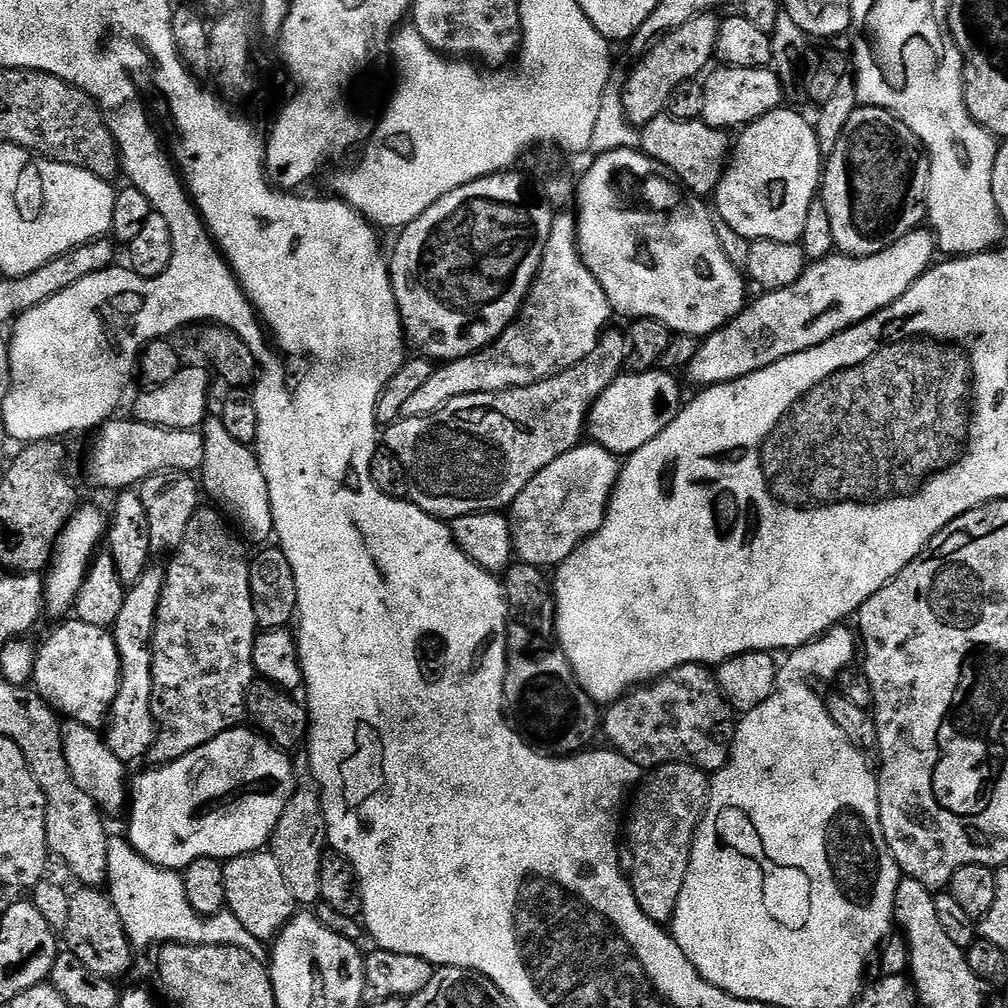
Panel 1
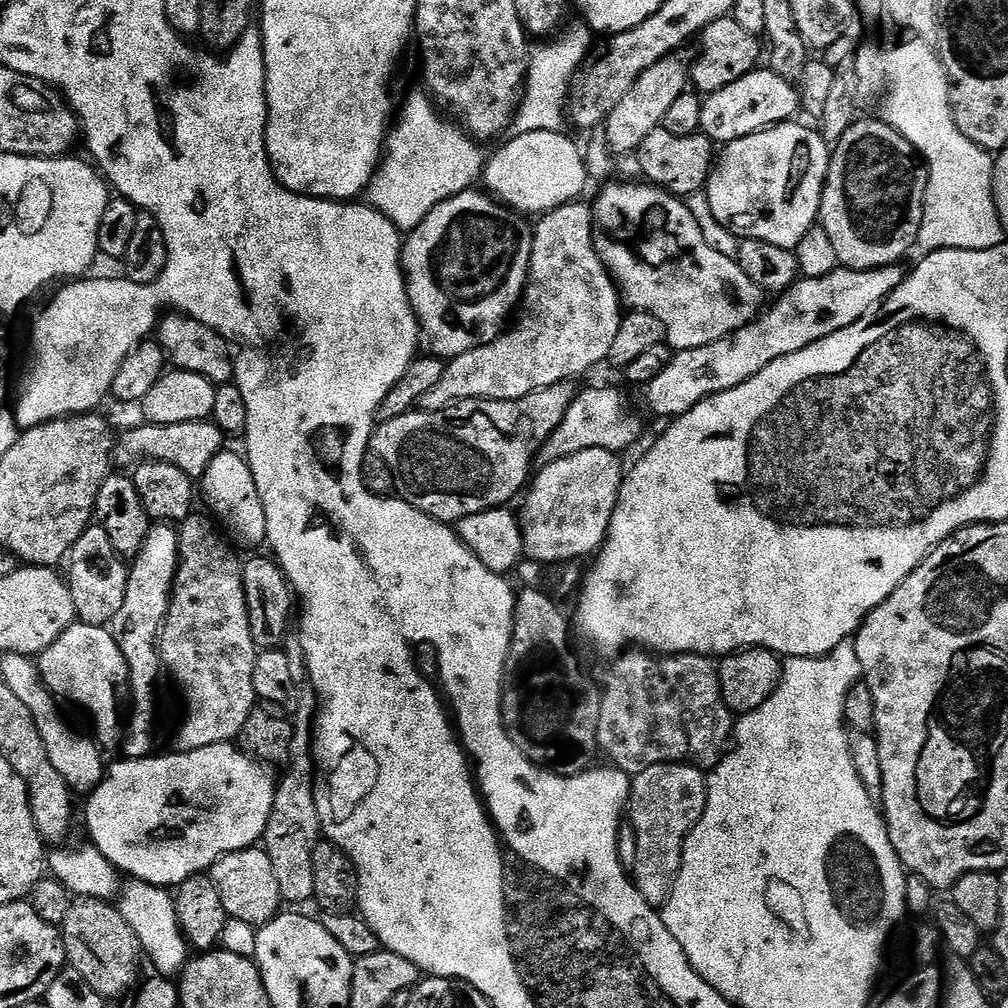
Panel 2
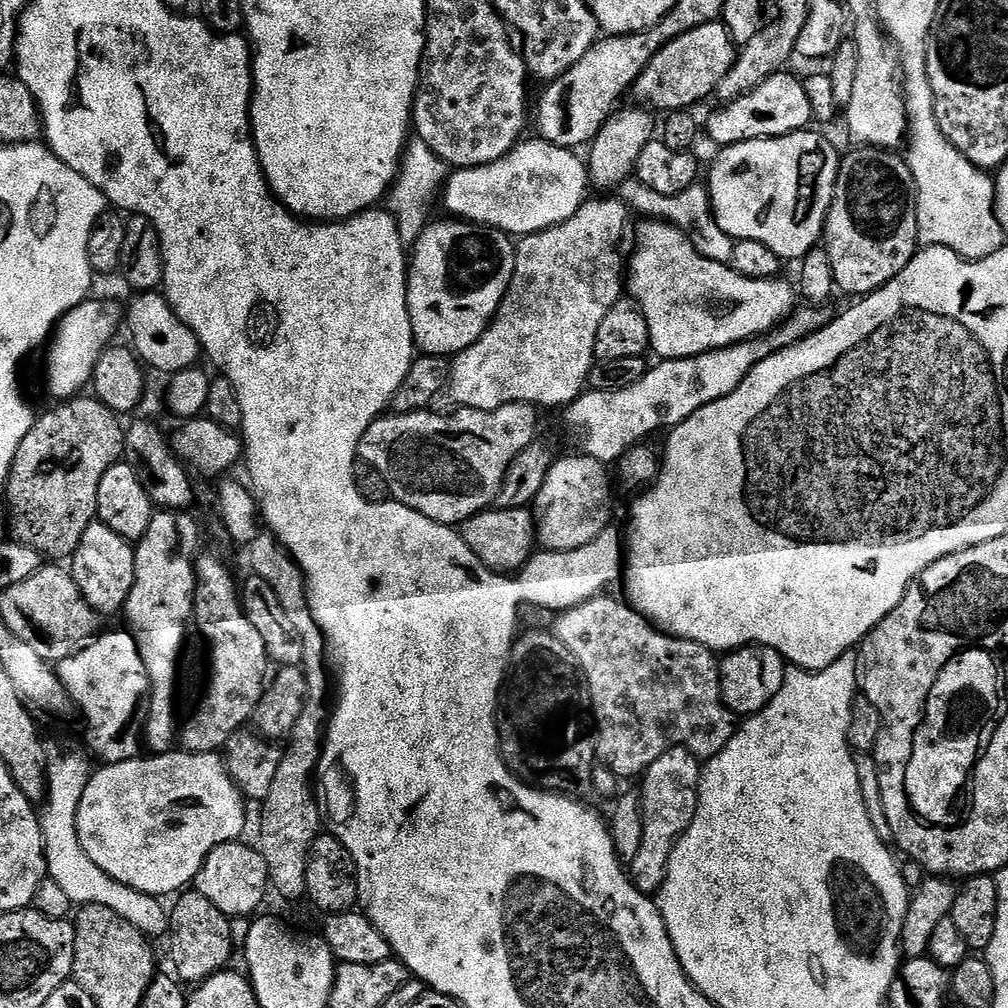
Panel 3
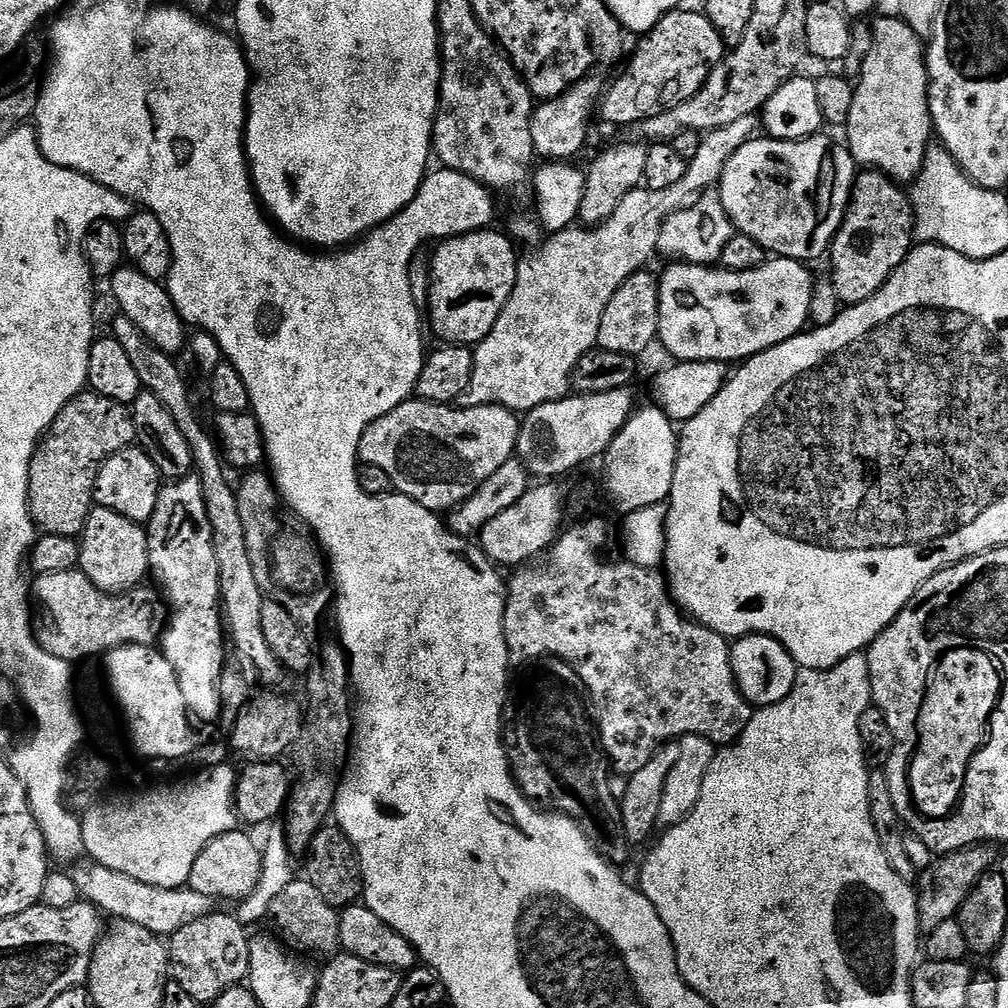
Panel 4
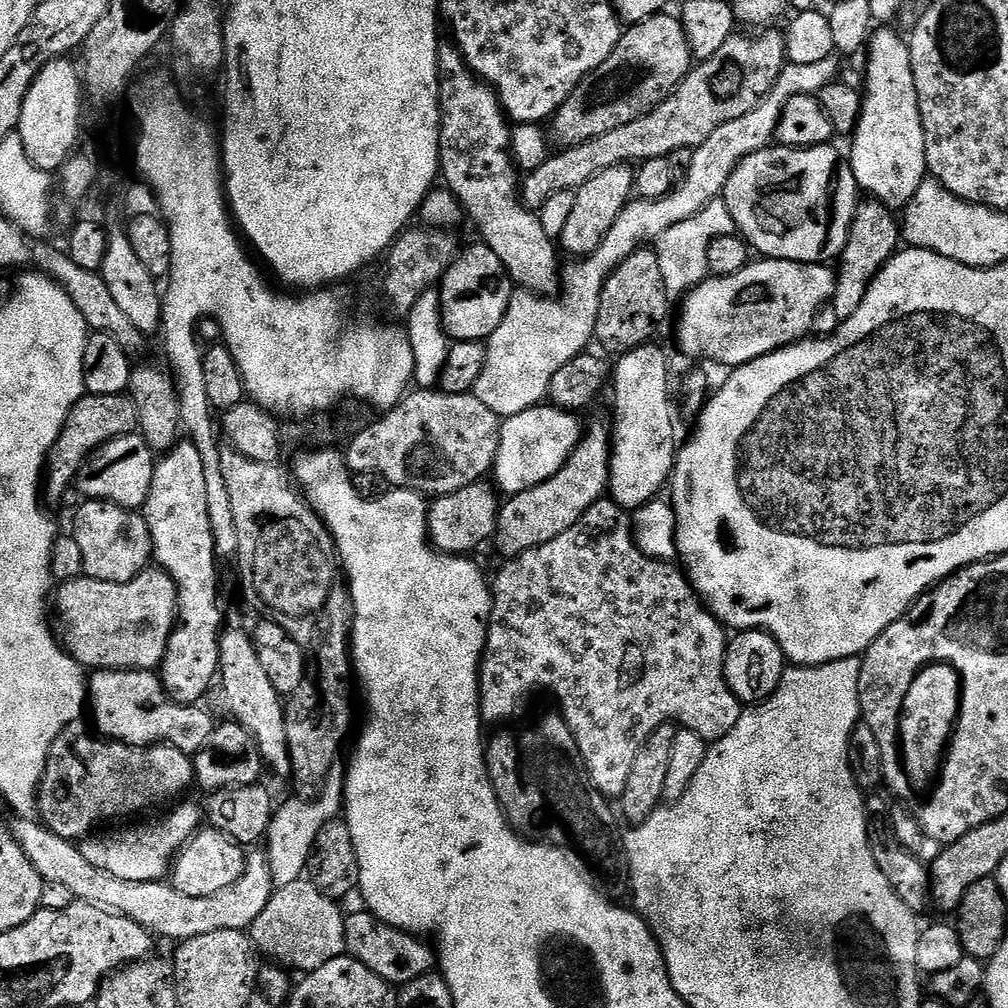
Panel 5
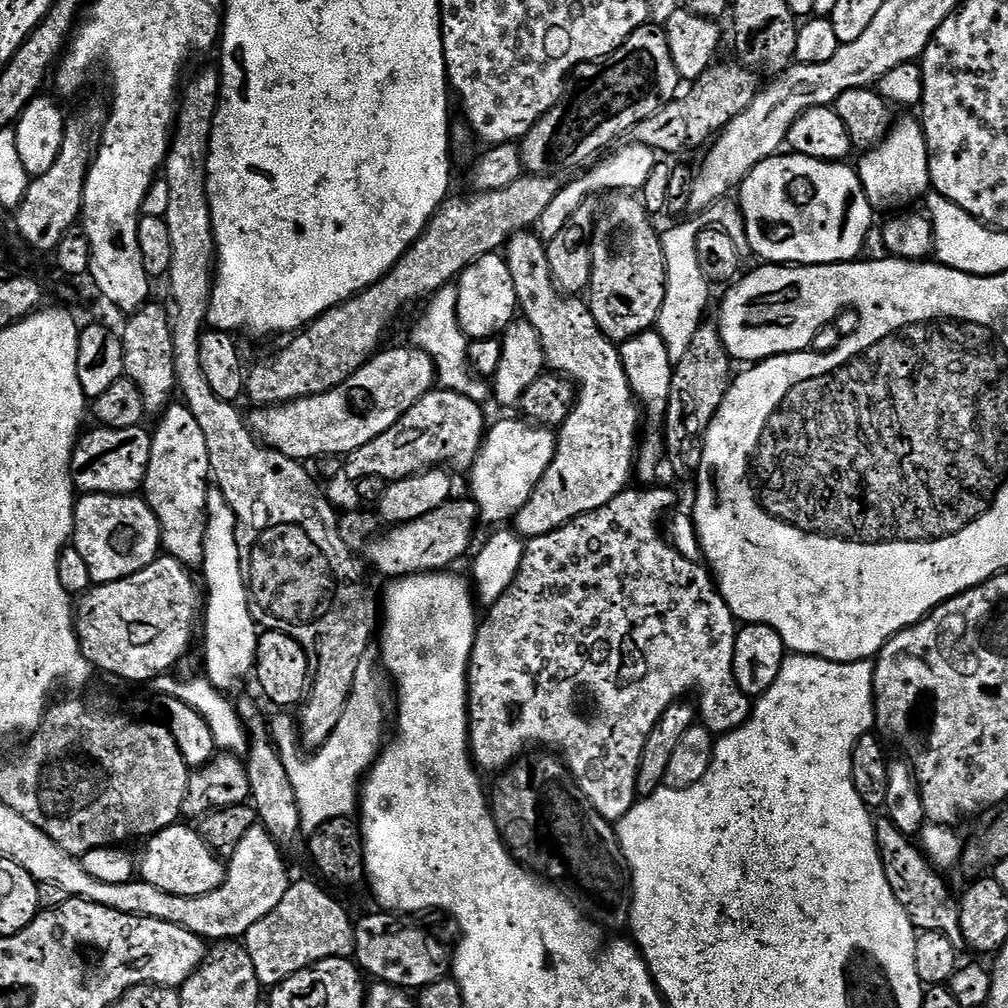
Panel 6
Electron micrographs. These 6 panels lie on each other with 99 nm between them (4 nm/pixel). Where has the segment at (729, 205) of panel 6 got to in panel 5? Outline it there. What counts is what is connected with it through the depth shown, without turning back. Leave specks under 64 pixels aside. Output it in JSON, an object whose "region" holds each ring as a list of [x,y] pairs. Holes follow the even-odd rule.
{"region":[[[716,197],[693,218],[678,222],[677,226],[672,226],[666,233],[660,235],[654,241],[654,251],[658,258],[659,269],[662,271],[664,288],[669,295],[685,295],[707,279],[709,275],[707,251],[710,242],[714,238],[733,236],[736,231],[736,223],[729,208],[721,197]]]}

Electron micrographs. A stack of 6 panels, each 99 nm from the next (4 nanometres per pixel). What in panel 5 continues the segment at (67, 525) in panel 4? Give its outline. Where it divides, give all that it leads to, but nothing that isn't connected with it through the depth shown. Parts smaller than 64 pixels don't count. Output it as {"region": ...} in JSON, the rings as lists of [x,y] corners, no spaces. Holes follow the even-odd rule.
{"region":[[[98,394],[81,396],[72,413],[66,418],[60,436],[54,442],[54,446],[48,452],[46,461],[46,496],[56,500],[67,488],[73,487],[74,481],[80,468],[88,457],[104,444],[109,444],[119,436],[130,436],[137,431],[136,407],[131,396],[125,394]]]}

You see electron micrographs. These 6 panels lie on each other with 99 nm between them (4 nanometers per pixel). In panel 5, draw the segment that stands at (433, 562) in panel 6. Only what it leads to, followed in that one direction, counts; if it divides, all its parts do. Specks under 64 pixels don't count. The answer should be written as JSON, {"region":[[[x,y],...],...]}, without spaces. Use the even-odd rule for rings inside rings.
{"region":[[[476,480],[454,494],[437,496],[426,512],[426,536],[441,554],[472,554],[475,548],[496,535],[496,518],[502,507],[502,496],[495,483]]]}

